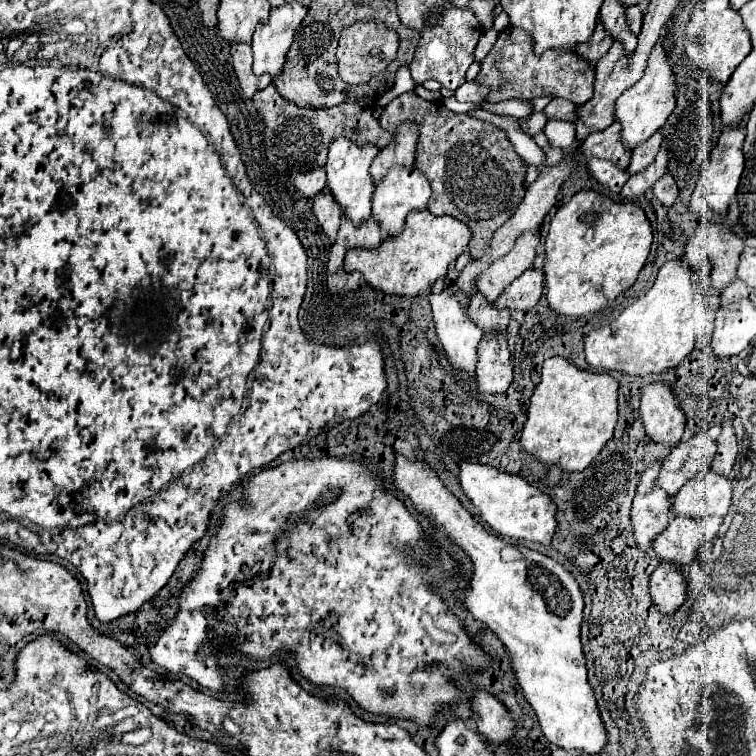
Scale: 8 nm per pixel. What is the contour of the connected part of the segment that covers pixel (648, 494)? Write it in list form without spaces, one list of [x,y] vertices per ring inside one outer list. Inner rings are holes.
[[[661,461],[649,465],[643,471],[631,509],[635,541],[643,551],[649,551],[655,535],[659,535],[667,527],[669,507],[673,505],[673,497],[667,495],[661,487],[657,487],[659,469]]]

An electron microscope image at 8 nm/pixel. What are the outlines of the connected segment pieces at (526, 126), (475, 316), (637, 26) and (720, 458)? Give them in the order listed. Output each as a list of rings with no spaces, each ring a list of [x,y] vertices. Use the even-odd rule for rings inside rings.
[[[539,111],[539,113],[533,113],[533,115],[529,117],[529,121],[519,121],[519,123],[521,123],[521,127],[523,127],[523,131],[525,131],[527,135],[535,137],[535,135],[545,127],[547,119],[545,119],[545,113]]]
[[[479,291],[471,297],[469,303],[469,317],[485,331],[489,333],[491,329],[497,331],[505,331],[507,323],[509,323],[509,311],[501,311],[497,309],[493,303],[489,303]]]
[[[639,5],[627,7],[627,21],[629,21],[629,27],[631,27],[633,35],[639,35],[639,31],[641,31],[641,23],[643,23],[643,13],[641,13]]]
[[[731,421],[723,423],[723,431],[721,431],[717,443],[719,443],[719,449],[717,449],[717,455],[713,461],[713,469],[719,475],[729,475],[729,471],[735,465],[735,457],[737,457],[737,437],[735,437]]]

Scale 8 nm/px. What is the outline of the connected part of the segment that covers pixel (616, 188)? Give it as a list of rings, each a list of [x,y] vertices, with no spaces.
[[[589,159],[587,167],[591,175],[613,193],[619,193],[625,181],[629,179],[629,171],[621,171],[619,167],[613,167],[613,163],[609,163],[607,159]]]

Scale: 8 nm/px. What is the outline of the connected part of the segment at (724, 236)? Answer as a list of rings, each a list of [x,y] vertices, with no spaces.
[[[701,221],[687,239],[685,257],[691,267],[699,267],[701,259],[707,257],[713,263],[709,283],[721,293],[737,277],[735,271],[743,247],[741,237],[725,221]]]

